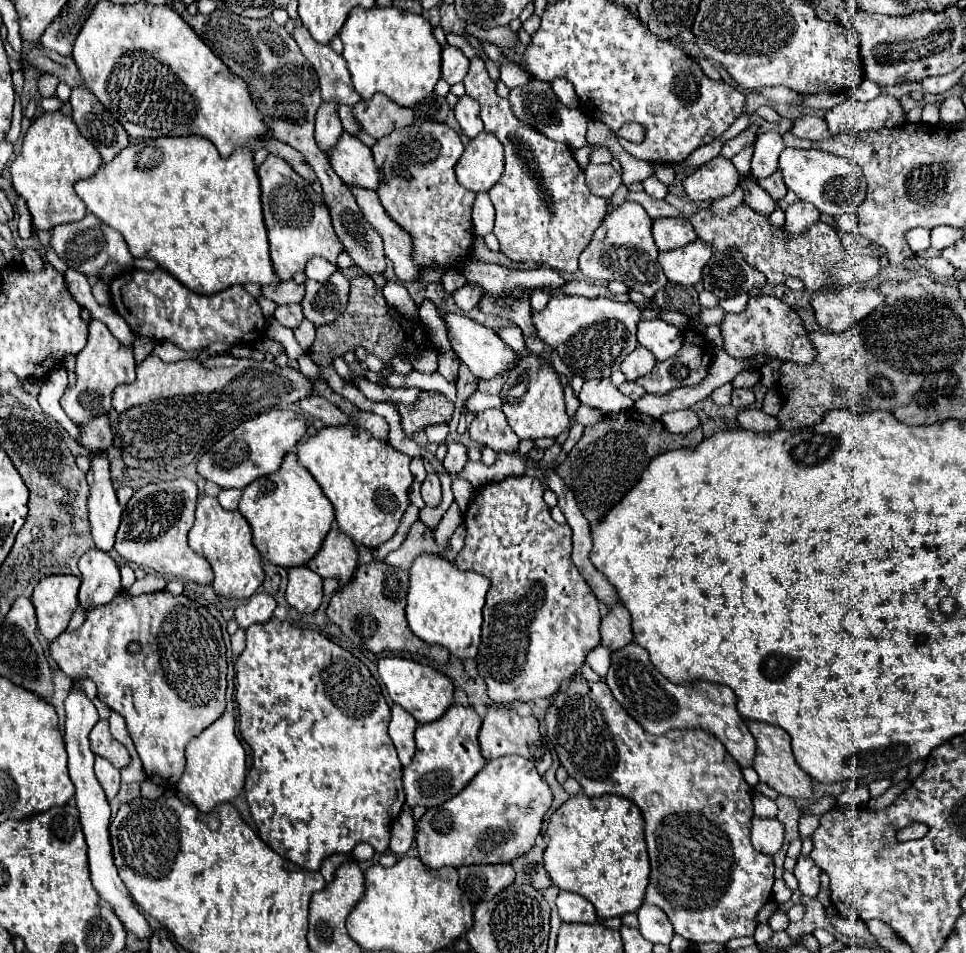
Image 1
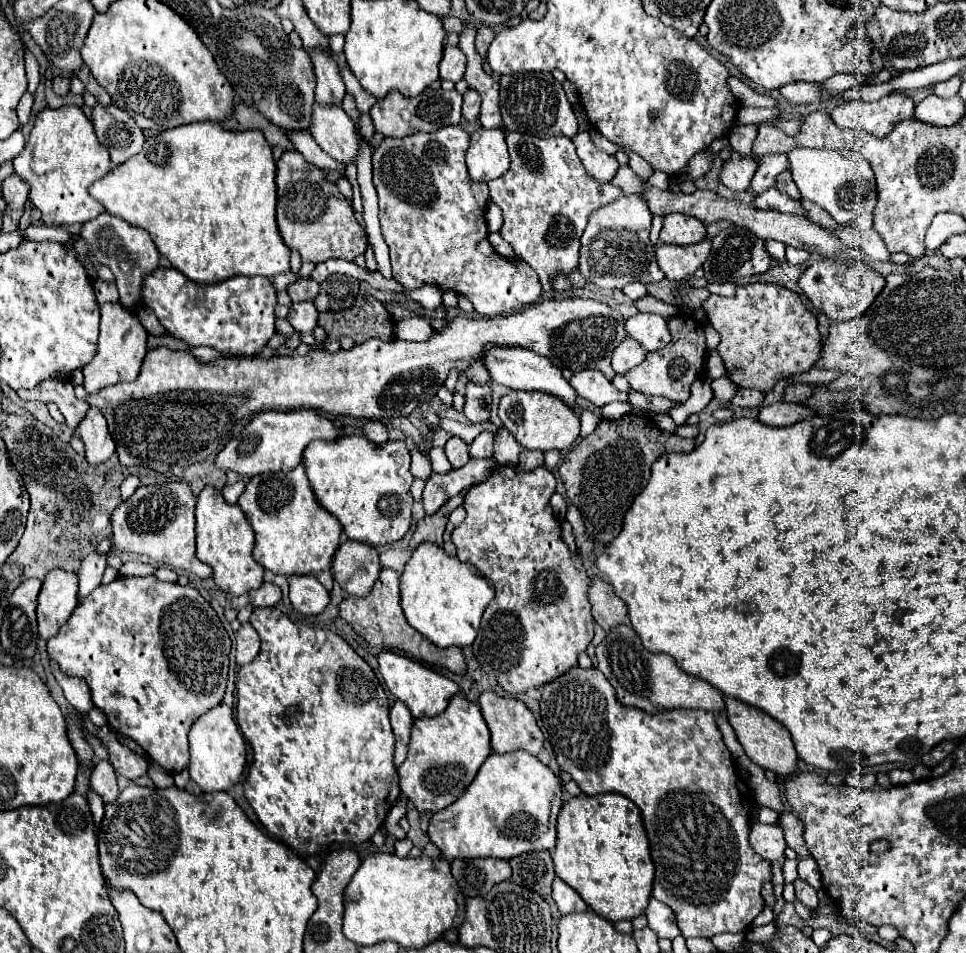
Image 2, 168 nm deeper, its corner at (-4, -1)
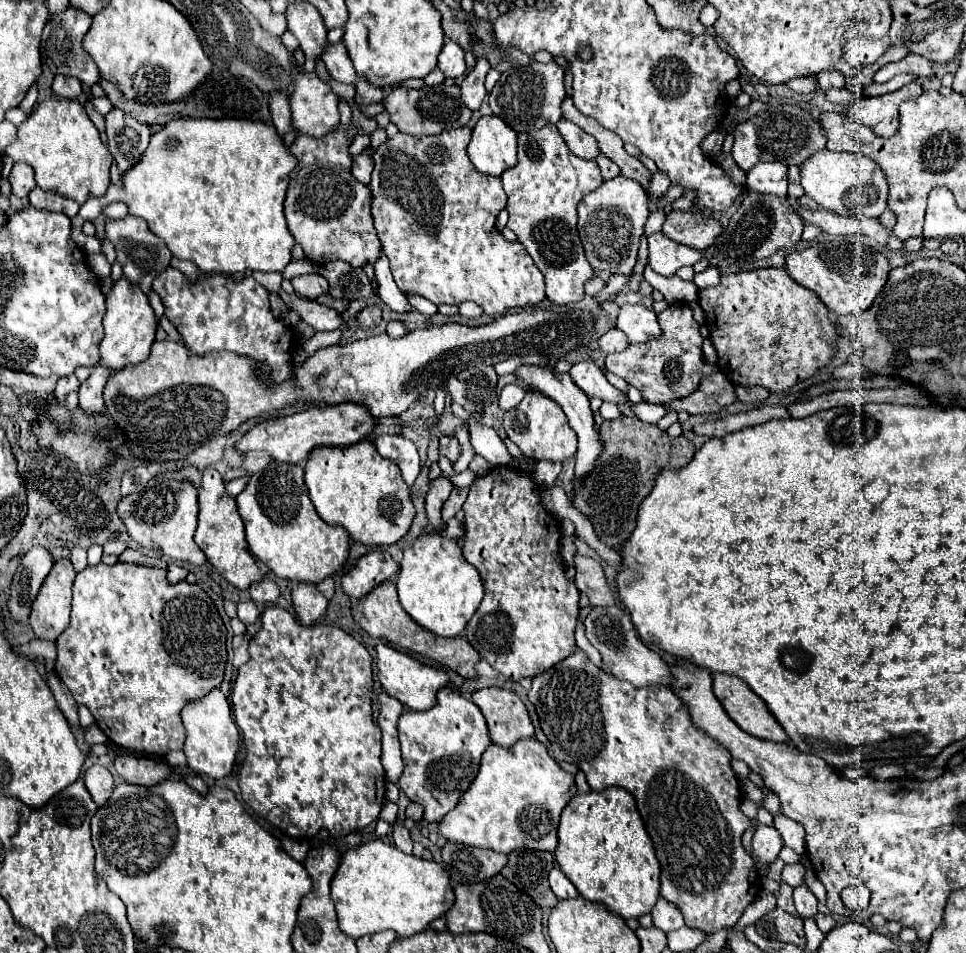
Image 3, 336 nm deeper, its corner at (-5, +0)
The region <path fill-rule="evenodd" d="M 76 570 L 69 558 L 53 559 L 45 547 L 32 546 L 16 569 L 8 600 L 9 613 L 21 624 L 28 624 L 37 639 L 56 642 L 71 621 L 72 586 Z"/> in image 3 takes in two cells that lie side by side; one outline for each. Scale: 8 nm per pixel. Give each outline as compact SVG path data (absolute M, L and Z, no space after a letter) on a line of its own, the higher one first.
M32 546L16 569L8 600L9 613L21 624L28 624L34 598L38 595L44 579L55 563L53 555L45 547Z
M69 558L55 560L34 598L28 625L37 639L56 642L71 621L72 586L76 570Z

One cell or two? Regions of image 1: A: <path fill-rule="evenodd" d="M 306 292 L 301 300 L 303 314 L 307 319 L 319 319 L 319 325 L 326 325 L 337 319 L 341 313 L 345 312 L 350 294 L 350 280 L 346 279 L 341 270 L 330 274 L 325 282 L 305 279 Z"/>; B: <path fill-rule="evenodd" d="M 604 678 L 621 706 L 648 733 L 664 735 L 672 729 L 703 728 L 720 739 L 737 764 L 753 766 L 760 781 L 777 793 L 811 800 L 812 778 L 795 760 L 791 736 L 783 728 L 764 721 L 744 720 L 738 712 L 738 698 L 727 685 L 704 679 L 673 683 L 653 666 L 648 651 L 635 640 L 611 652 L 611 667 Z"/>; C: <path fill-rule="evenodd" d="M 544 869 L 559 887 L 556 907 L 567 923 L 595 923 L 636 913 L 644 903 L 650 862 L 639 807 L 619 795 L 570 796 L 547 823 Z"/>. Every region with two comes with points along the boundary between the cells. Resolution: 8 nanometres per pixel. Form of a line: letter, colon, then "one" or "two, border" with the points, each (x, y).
A: one
B: two, border (745, 720), (744, 722), (755, 744), (752, 765)
C: two, border (560, 890), (566, 889), (580, 894), (592, 905), (599, 920)

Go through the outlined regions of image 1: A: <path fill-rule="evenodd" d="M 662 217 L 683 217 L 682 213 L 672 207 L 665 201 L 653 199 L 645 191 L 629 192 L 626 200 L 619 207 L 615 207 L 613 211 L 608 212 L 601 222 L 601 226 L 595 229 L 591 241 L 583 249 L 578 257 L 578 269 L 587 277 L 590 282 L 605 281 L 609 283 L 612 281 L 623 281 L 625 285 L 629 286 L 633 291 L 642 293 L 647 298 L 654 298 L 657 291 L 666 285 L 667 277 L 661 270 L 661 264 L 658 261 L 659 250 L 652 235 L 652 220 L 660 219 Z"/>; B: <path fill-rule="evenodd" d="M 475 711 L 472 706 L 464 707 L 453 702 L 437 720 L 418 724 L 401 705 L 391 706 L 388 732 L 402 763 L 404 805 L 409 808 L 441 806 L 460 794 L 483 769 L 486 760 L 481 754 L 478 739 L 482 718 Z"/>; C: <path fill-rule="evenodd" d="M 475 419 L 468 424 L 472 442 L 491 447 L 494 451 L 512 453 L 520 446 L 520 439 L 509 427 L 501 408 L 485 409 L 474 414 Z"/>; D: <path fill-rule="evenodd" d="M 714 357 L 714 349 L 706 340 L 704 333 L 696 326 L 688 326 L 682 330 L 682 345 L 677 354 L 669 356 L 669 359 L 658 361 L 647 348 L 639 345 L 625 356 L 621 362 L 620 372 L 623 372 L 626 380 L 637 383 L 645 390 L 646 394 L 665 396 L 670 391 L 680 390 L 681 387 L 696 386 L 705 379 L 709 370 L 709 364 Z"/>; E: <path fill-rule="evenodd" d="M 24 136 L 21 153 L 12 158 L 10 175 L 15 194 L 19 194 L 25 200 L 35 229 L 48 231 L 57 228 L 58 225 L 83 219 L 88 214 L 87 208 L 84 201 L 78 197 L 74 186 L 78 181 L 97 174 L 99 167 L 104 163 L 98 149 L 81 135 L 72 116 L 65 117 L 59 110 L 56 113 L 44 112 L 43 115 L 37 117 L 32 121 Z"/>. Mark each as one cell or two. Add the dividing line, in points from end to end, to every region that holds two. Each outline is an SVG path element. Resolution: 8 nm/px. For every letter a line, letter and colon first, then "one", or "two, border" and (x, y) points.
A: two, border (626, 200), (637, 202), (651, 220)
B: two, border (418, 724), (413, 731), (414, 753), (410, 761), (402, 766)
C: one
D: two, border (657, 360), (651, 370), (639, 376), (634, 382)
E: one

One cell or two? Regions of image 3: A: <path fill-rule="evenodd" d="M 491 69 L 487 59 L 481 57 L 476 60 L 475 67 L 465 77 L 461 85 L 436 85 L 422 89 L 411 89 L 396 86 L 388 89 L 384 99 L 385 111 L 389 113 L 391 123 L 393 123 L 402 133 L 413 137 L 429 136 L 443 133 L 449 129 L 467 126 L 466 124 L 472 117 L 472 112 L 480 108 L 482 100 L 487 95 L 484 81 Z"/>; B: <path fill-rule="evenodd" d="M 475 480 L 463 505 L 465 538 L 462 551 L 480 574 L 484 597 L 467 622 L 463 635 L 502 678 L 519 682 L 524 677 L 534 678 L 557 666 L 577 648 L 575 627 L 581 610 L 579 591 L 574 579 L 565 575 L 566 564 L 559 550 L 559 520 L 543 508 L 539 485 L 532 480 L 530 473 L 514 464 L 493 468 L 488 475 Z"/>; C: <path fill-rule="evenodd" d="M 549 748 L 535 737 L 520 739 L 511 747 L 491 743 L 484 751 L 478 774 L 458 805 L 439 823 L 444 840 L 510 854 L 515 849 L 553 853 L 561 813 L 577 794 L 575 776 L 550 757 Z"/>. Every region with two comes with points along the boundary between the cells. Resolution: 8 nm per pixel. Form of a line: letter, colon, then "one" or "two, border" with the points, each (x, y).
A: two, border (459, 85), (460, 98), (472, 111)
B: one
C: one

